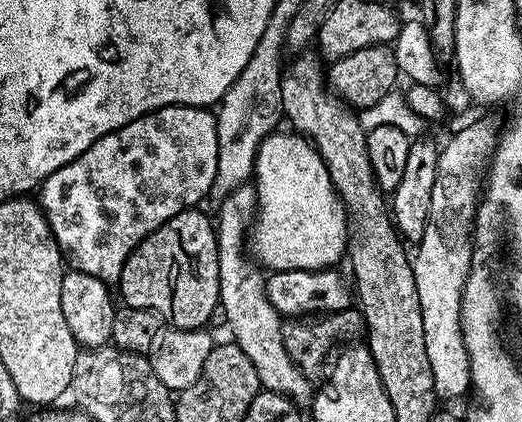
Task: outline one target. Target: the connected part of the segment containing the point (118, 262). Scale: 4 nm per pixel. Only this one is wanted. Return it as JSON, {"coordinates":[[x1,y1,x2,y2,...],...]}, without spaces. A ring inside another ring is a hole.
{"coordinates":[[163,106,160,110,153,110,151,114,144,114,138,120,102,136,82,156,78,156,70,164,58,168,50,177,45,178,38,187,38,206,42,211,42,217,47,229,52,229,51,237,60,247,67,265,73,270,81,270,83,274,94,276,98,280,109,284,120,281,120,273,124,267,124,261,131,256,132,251,144,241,148,235,153,234,159,226,169,222,174,216,178,216,183,210,199,207,200,201,211,195,214,176,218,168,218,132,216,131,216,115,211,109,202,106]]}

